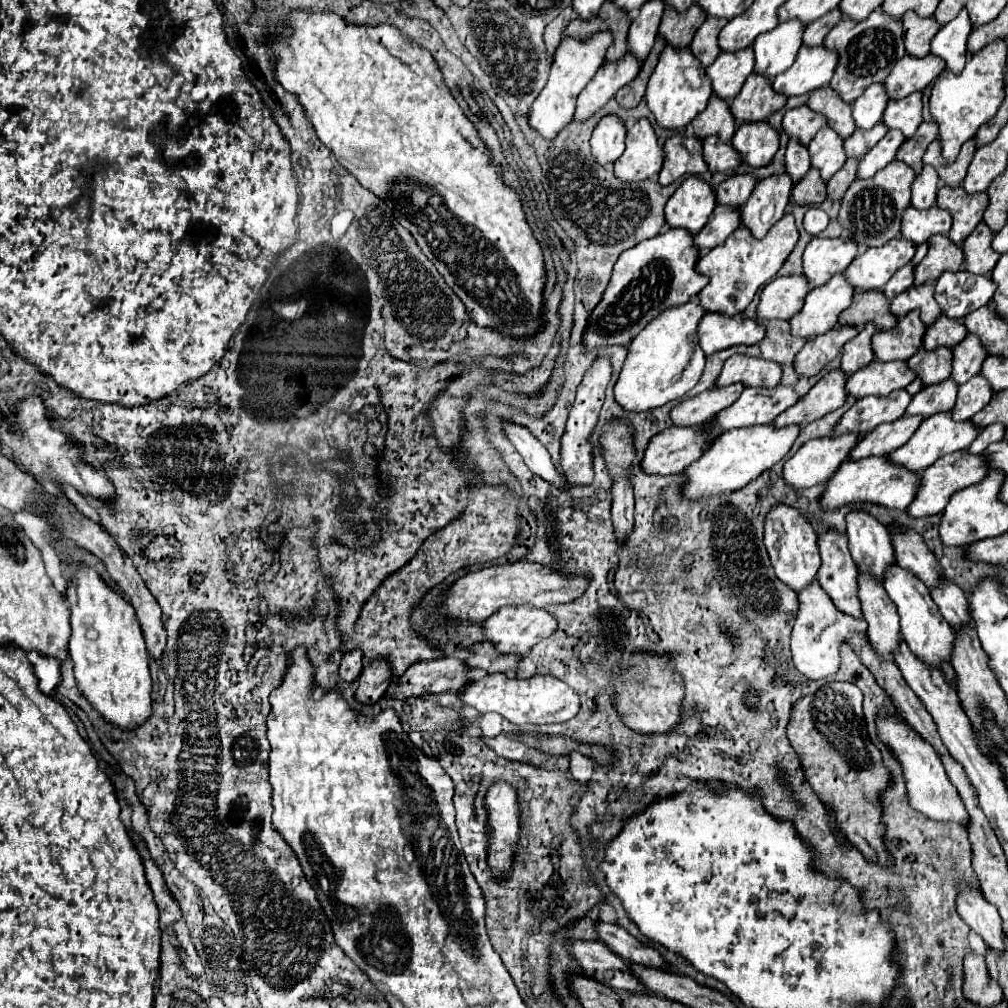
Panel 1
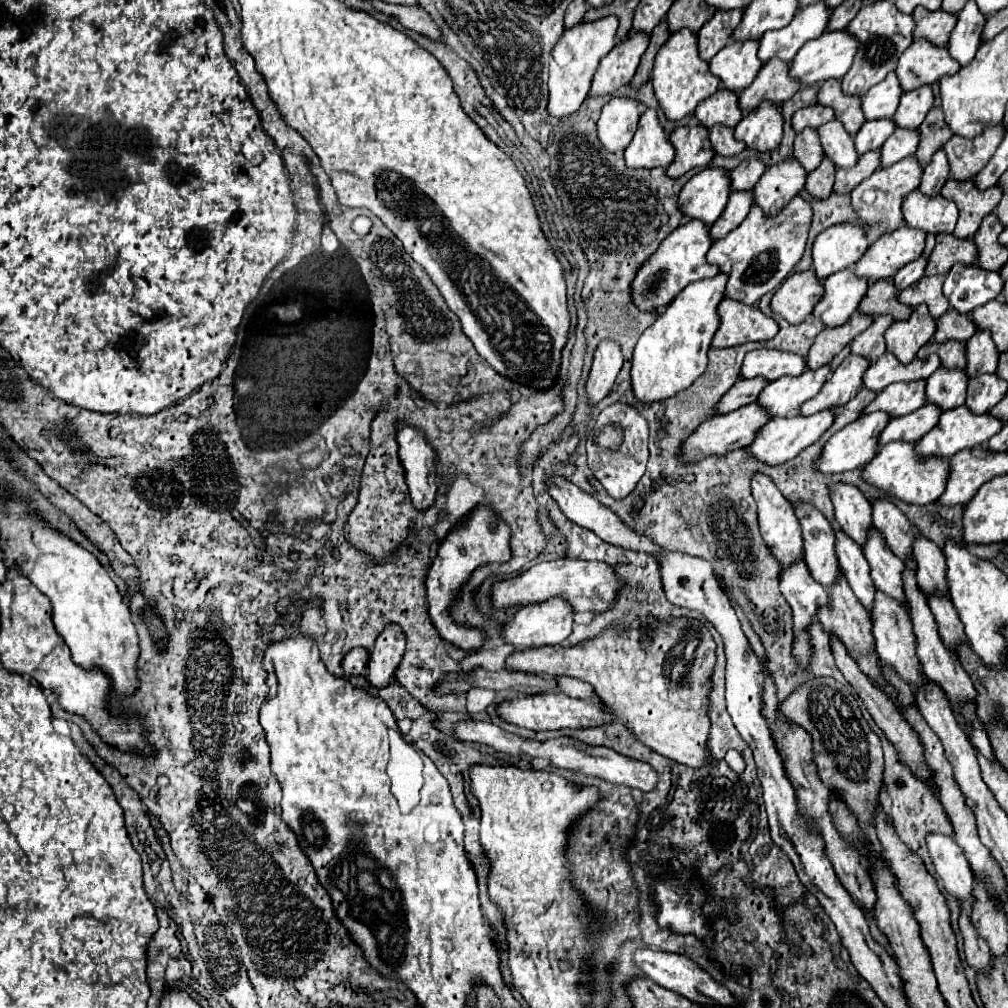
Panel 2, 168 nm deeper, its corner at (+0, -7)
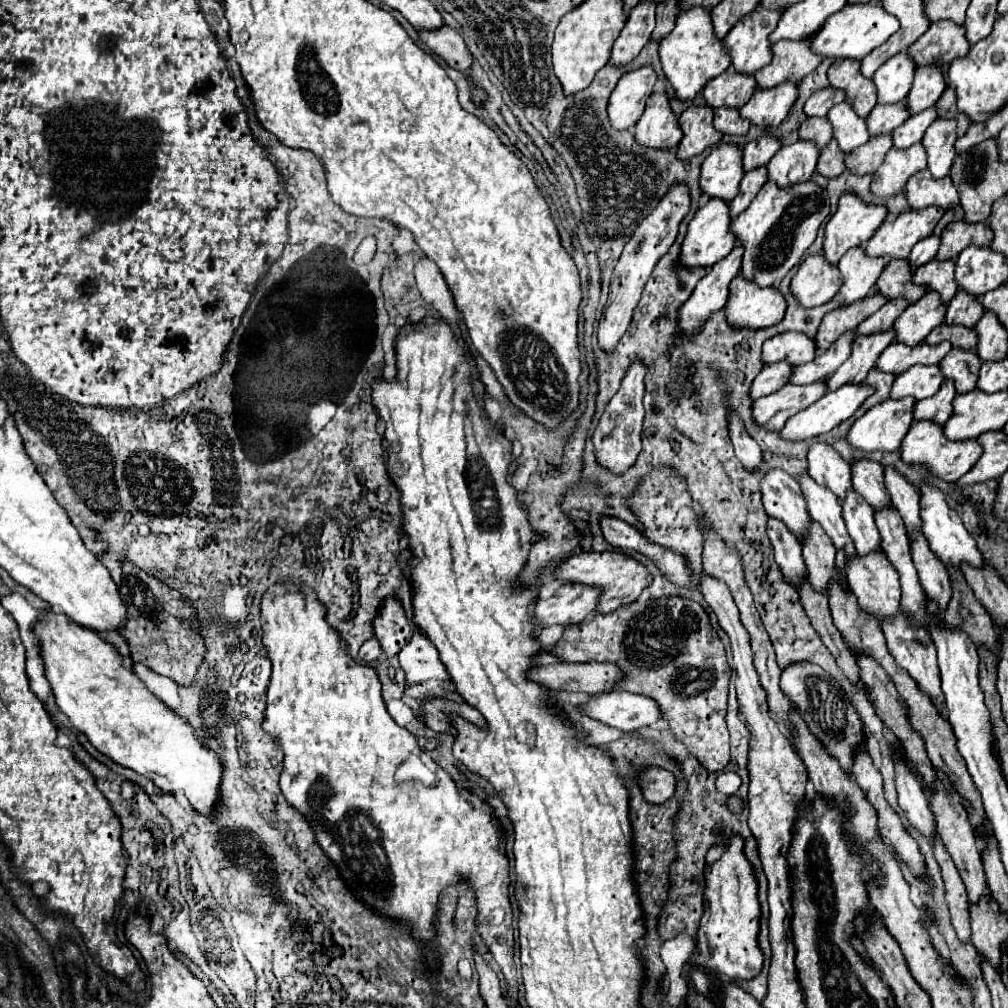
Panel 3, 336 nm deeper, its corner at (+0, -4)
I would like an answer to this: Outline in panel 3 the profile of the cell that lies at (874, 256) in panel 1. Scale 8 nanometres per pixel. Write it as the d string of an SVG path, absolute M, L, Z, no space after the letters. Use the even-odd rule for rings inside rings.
M930 205L920 211L908 209L896 219L886 219L868 241L866 253L870 257L882 255L890 259L906 259L910 255L910 249L934 231L942 215L942 207Z

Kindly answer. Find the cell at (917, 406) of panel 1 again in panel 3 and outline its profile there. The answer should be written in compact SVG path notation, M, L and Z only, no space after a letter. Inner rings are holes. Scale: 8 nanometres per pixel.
M952 347L950 353L942 359L940 369L944 371L946 379L954 379L954 385L958 385L958 393L968 393L976 389L980 365L982 361L978 359L976 351Z

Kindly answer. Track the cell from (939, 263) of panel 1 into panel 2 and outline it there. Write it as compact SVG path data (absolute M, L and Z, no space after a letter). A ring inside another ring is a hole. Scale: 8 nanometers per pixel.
M938 234L936 246L926 264L926 276L946 274L954 264L974 264L976 246L972 240L960 240L952 234Z

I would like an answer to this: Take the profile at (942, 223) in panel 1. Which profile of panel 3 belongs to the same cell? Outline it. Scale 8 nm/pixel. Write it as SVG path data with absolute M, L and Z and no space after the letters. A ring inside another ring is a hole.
M922 169L908 179L904 189L912 209L924 209L928 205L940 205L944 209L950 209L958 205L958 191L954 189L950 175L934 179L928 169Z

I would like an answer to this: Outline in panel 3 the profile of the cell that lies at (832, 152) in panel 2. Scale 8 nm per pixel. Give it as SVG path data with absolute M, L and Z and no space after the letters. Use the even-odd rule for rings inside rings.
M842 101L830 109L828 121L834 127L834 139L844 153L850 153L854 147L860 147L870 139L866 119L858 117L848 101Z

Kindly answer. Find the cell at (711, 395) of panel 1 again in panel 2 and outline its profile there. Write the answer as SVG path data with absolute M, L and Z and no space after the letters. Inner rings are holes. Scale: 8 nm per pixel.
M750 378L750 380L738 380L724 396L722 400L716 404L716 412L718 414L728 414L732 410L738 410L746 404L752 404L754 398L758 398L762 386L766 386L768 382L762 382L762 378Z

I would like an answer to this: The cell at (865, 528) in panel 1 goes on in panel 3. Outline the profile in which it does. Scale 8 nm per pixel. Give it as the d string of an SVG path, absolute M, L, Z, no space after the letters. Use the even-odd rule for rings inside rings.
M812 443L808 447L808 473L818 483L826 485L830 491L844 499L850 483L850 465L840 457L840 453L828 443Z

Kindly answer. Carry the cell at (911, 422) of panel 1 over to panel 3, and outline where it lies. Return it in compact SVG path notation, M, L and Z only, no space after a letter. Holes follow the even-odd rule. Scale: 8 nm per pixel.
M952 381L944 383L940 387L940 391L928 399L922 399L916 403L916 417L914 421L918 419L930 419L930 421L936 421L936 423L946 423L952 415L952 401L956 397L956 387Z

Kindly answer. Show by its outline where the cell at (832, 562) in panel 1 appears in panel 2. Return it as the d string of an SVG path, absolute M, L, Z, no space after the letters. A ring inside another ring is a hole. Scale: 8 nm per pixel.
M810 504L794 506L802 524L802 536L806 546L806 566L816 582L830 590L840 578L840 564L836 554L836 530L834 526Z

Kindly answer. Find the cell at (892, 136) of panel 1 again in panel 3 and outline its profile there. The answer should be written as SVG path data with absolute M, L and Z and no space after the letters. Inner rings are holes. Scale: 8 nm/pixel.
M928 107L926 111L920 111L920 113L914 113L910 115L910 119L906 119L906 123L902 123L894 133L894 147L896 149L906 149L914 143L918 143L924 135L924 131L930 127L932 121L938 119L938 111L936 107Z

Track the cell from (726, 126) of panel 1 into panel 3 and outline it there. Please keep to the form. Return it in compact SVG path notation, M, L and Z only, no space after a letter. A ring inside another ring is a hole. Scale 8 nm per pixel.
M730 67L724 71L724 75L710 79L702 93L712 109L722 105L740 109L750 99L754 89L756 89L754 75L742 75Z

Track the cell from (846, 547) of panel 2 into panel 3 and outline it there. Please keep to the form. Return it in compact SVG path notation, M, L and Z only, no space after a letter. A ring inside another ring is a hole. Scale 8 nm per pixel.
M808 473L800 475L798 483L806 499L810 517L824 527L838 549L846 551L848 559L854 557L854 543L850 543L850 535L846 535L846 525L842 523L842 505L838 497L824 485L818 485Z

